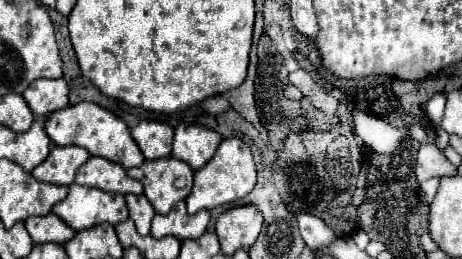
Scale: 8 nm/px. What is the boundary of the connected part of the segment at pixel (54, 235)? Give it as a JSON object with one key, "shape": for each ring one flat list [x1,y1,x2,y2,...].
{"shape":[[48,213,44,217,28,217,26,219,26,229,32,237,34,243,66,243,74,237,74,229,66,225,60,217,54,213]]}

